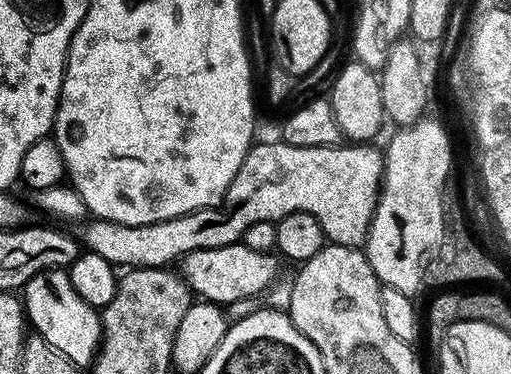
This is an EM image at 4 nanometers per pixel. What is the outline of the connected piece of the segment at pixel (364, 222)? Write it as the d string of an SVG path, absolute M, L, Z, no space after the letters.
M283 141L255 142L218 206L152 225L120 225L116 221L91 218L90 223L81 224L81 246L122 269L165 268L173 264L170 262L174 258L175 262L193 251L239 242L253 223L274 225L288 217L288 213L303 211L312 213L312 217L320 221L320 229L324 229L330 243L361 248L380 202L384 155L369 142L342 146L301 147Z

